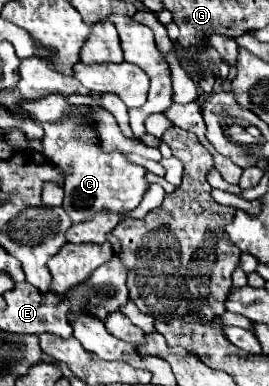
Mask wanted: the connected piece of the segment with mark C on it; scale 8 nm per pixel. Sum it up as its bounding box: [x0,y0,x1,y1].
[41,114,149,224]

